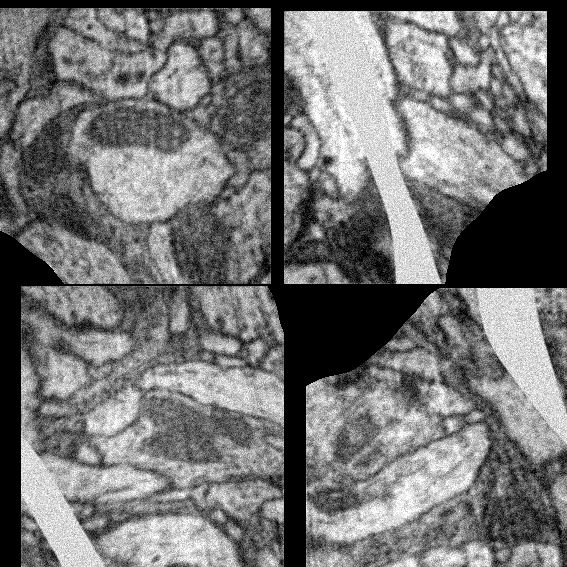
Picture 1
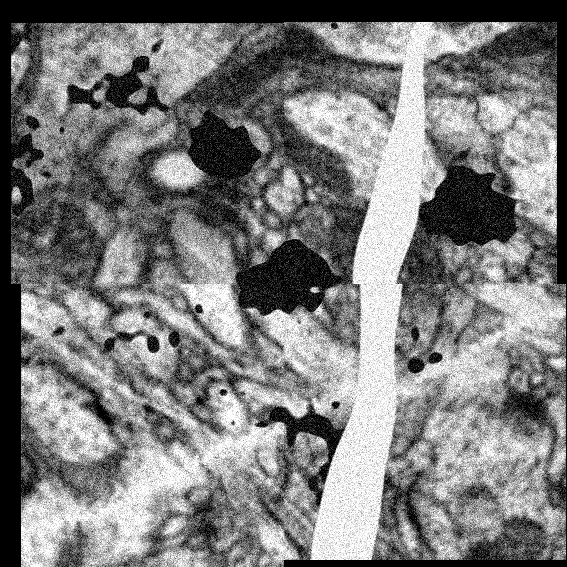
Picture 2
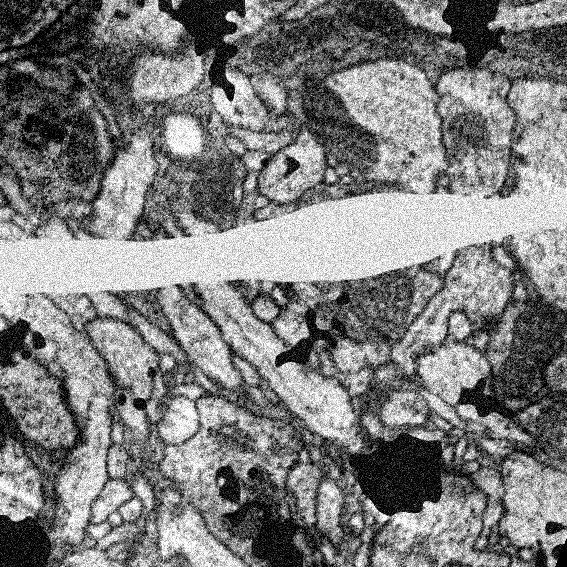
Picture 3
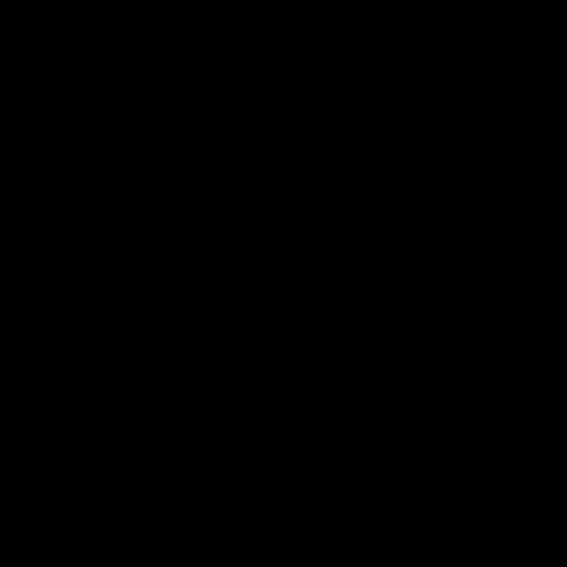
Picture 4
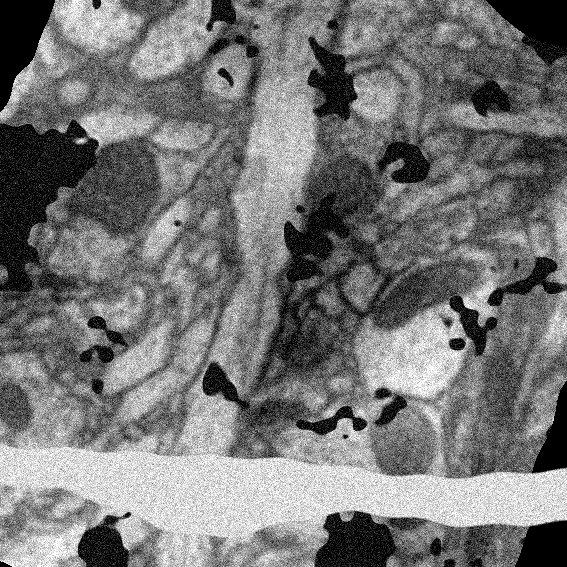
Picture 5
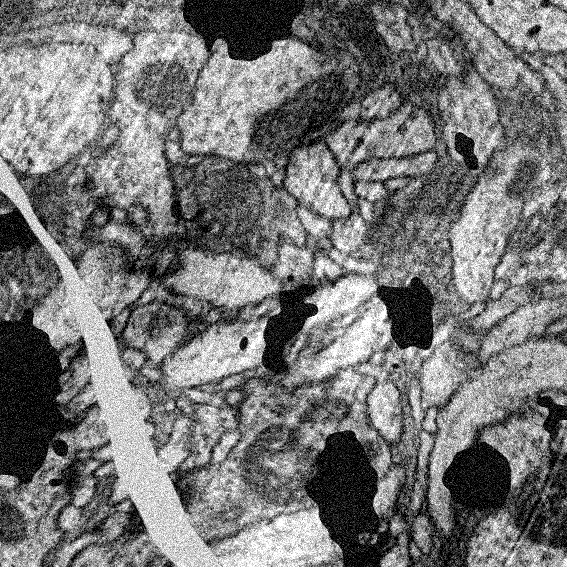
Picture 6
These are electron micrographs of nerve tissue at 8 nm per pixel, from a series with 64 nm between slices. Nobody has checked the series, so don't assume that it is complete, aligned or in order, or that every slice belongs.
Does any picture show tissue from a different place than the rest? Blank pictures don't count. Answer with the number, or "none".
none

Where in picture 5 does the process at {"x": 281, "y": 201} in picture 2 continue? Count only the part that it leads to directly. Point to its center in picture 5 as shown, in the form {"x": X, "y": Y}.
{"x": 360, "y": 284}

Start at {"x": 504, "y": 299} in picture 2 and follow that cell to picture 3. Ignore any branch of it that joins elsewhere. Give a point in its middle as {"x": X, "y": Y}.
{"x": 458, "y": 373}

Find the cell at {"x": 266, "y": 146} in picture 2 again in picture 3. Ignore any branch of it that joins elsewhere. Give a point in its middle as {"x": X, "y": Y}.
{"x": 271, "y": 92}

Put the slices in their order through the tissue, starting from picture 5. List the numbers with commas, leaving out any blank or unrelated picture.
5, 1, 6, 3, 2

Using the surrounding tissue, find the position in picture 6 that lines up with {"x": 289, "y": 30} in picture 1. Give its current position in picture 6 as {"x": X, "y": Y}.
{"x": 266, "y": 281}

